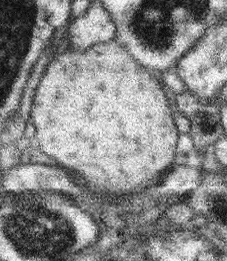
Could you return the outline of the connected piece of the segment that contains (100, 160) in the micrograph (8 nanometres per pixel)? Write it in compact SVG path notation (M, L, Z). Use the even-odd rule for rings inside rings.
M118 39L95 44L85 51L61 48L61 54L46 65L33 91L31 122L36 128L43 159L74 174L88 190L96 191L97 188L108 195L142 192L158 184L175 166L178 128L166 98L167 92L162 90L160 80L154 76L150 78L148 68L136 62Z

